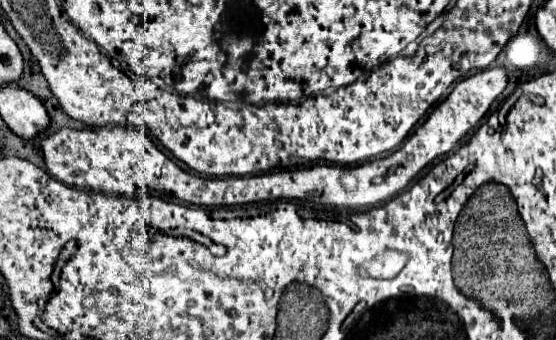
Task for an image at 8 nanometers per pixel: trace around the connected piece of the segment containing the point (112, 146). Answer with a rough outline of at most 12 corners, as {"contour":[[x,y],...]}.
{"contour":[[460,81],[394,153],[262,175],[182,171],[132,127],[60,129],[48,173],[205,209],[274,199],[370,209],[450,153],[504,91]]}

